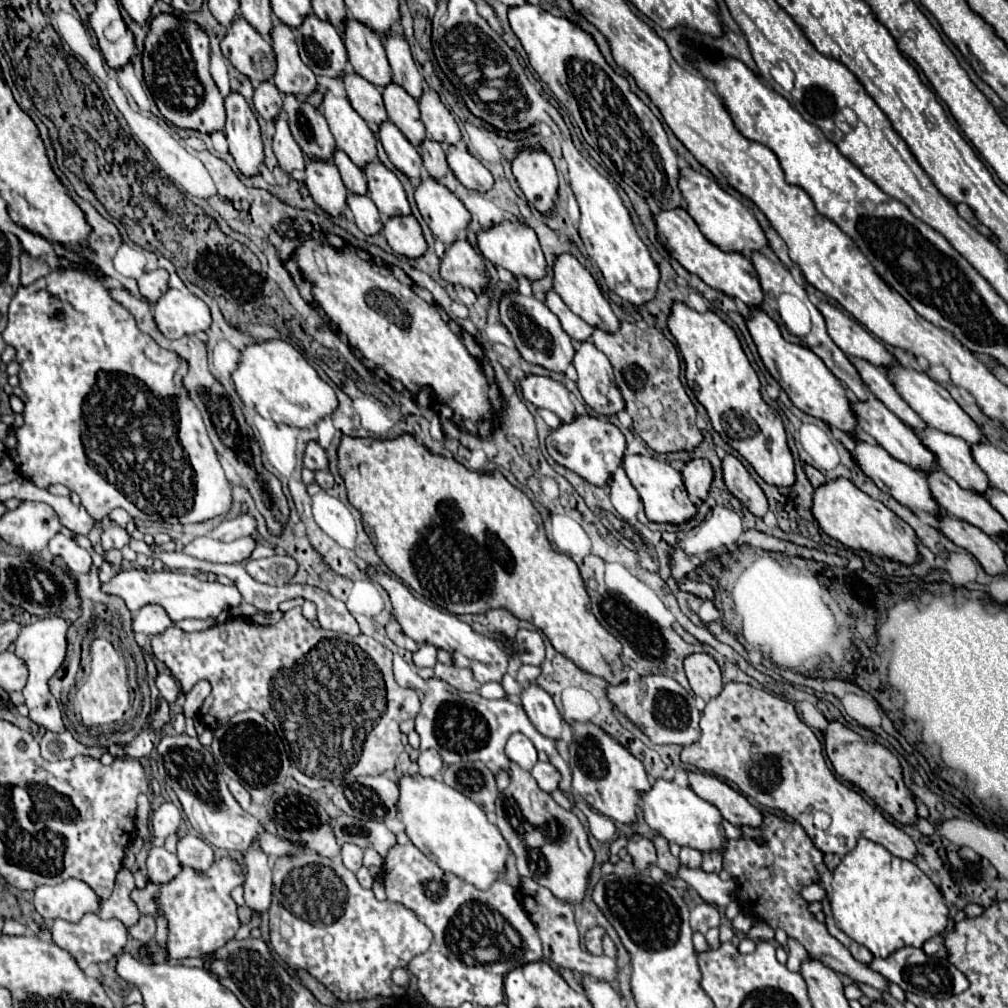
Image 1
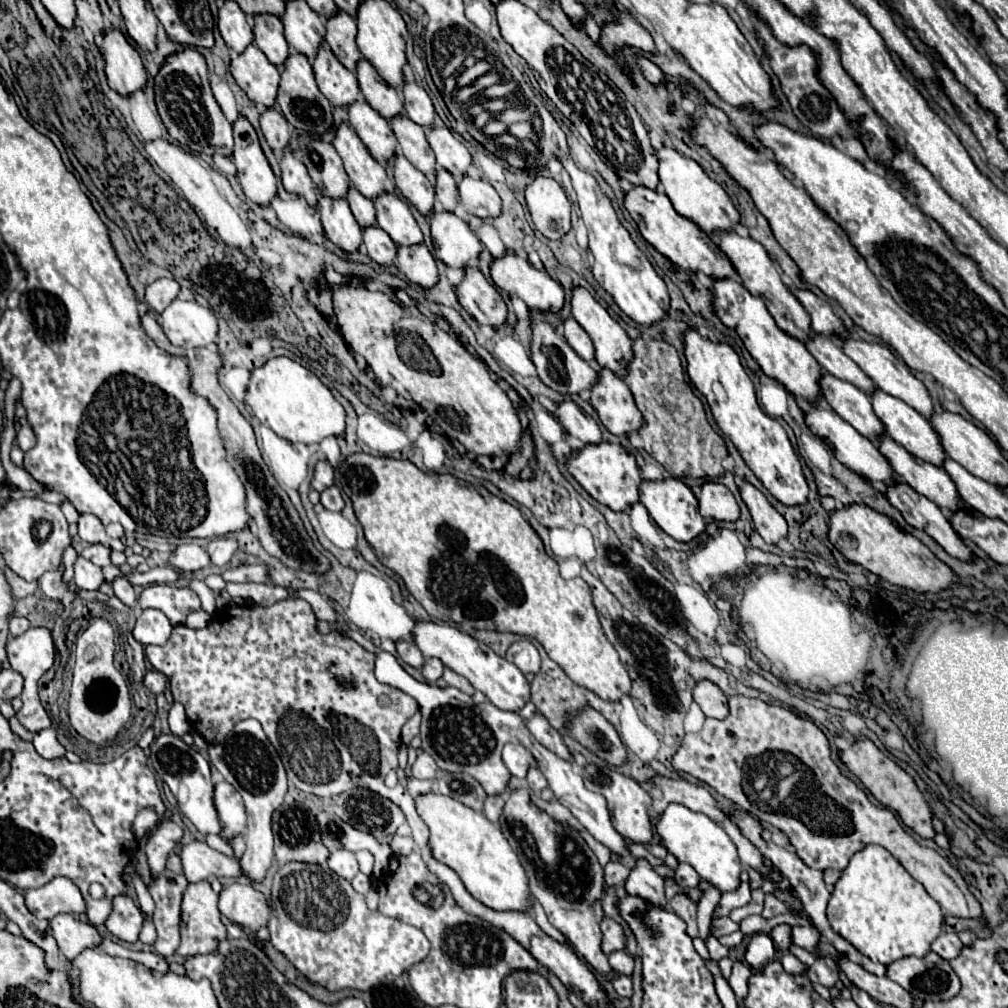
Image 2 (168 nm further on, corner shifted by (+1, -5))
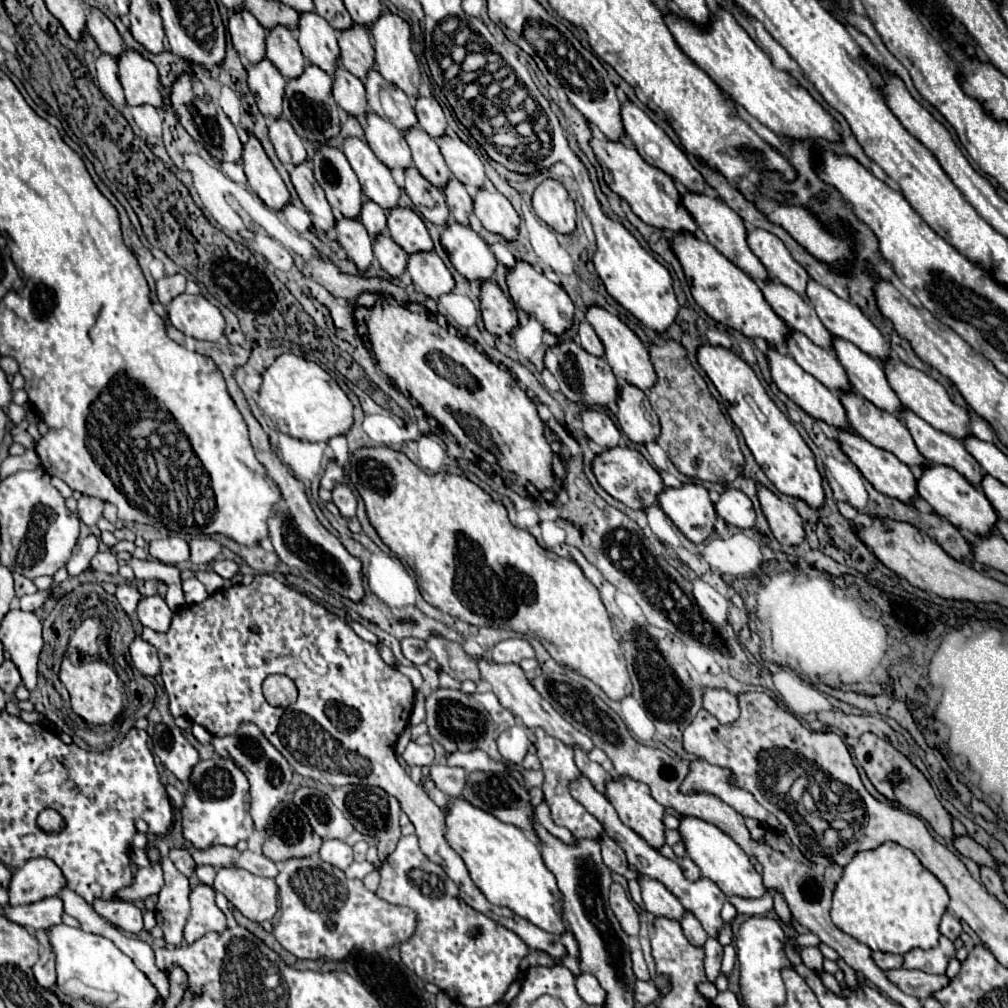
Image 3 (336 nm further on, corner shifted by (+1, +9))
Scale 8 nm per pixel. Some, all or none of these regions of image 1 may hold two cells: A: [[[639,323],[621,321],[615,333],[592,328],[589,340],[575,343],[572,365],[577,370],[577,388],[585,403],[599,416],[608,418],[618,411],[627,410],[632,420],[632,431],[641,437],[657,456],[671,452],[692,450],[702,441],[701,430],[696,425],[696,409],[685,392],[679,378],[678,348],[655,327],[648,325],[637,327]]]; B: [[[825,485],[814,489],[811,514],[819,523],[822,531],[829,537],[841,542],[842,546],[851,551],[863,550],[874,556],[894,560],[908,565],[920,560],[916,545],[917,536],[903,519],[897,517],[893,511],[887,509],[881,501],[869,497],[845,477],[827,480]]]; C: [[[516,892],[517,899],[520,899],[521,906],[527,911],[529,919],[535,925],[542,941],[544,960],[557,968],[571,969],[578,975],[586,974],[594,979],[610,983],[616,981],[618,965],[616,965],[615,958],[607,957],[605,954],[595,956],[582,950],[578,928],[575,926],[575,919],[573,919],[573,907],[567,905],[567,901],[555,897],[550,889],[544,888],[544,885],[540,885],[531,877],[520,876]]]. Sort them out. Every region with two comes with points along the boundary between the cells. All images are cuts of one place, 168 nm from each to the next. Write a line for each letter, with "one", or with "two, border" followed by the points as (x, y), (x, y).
A: two, border (589, 340), (606, 356), (610, 363), (614, 384), (622, 396), (624, 409)
B: one
C: one

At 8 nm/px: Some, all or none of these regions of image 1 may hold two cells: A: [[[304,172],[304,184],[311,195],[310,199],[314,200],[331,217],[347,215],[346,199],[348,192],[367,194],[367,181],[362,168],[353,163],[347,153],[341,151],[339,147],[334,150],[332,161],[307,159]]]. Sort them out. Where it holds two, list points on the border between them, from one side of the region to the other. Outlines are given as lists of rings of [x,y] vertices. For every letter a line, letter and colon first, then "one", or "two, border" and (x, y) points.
A: two, border (333, 161), (342, 183), (348, 191)

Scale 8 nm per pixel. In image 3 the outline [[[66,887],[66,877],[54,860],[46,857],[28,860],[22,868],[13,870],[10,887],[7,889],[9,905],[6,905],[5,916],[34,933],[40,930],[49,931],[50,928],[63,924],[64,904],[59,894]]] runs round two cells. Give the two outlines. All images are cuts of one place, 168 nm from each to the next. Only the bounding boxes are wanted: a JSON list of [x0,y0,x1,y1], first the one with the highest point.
[[7,857,68,907],[5,896,64,933]]

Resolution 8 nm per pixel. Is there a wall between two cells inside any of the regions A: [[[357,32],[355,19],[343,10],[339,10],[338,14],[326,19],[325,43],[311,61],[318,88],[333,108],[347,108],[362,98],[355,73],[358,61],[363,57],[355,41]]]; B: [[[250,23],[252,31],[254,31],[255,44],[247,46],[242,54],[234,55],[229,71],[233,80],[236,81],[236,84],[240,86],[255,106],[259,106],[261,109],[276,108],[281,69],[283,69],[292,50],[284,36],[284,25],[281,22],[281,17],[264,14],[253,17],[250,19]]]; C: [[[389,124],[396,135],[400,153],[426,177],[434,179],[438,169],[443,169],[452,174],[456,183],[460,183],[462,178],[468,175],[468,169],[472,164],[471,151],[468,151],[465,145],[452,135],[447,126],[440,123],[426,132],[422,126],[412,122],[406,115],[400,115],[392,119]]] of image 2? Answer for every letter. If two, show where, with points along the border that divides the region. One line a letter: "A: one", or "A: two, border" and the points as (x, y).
A: two, border (325, 42), (333, 55), (347, 69), (354, 72)
B: two, border (255, 44), (267, 58), (280, 69)
C: two, border (426, 132), (424, 135), (433, 151), (438, 168)

